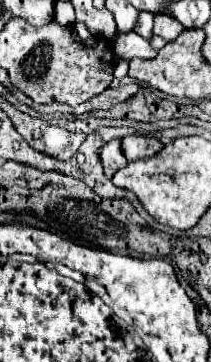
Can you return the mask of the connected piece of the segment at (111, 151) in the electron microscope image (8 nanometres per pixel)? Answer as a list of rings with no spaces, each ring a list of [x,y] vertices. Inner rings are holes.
[[[112,140],[108,142],[102,152],[100,152],[100,160],[102,160],[102,166],[104,166],[104,174],[108,178],[112,178],[116,174],[116,170],[124,168],[128,164],[128,160],[124,158],[122,154],[122,148],[120,148],[120,140]]]

